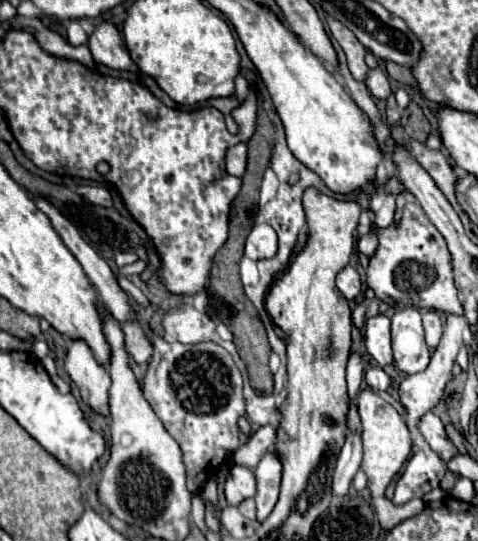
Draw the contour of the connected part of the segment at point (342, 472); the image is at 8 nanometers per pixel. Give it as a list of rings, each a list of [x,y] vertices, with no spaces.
[[[348,401],[348,415],[346,415],[346,443],[340,451],[338,463],[336,463],[336,473],[332,479],[332,489],[336,495],[346,495],[352,477],[356,475],[356,471],[360,469],[362,463],[362,423],[360,423],[360,415],[356,411],[356,405],[352,401]]]

